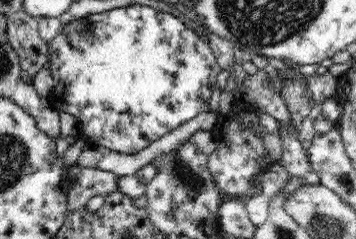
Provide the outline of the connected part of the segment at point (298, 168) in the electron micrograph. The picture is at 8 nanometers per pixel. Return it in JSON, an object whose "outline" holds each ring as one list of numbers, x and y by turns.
{"outline":[[279,121,276,123,277,136,279,136,282,146,278,164,285,167,289,174,305,178,309,185,320,184,319,176,313,171,310,160,307,160,308,153,303,151,296,134,291,129,287,129,283,123,279,123]]}

